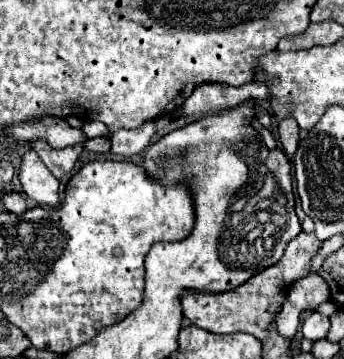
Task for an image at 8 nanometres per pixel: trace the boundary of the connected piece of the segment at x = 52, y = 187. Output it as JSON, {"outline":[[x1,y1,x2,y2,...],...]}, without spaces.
{"outline":[[26,151,22,155,22,165,20,165,20,183,24,193,36,201,38,205,46,205,46,207,58,207,60,205,60,183,54,175,50,175,50,171,46,169,46,165,36,157,36,153]]}

